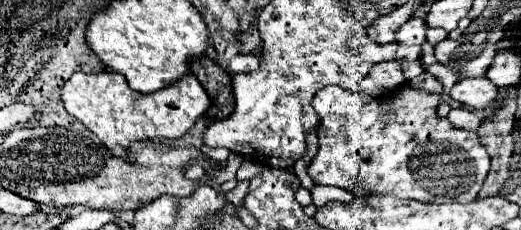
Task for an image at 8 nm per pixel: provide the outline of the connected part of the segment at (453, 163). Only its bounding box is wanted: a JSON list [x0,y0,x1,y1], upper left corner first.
[308,84,490,202]

